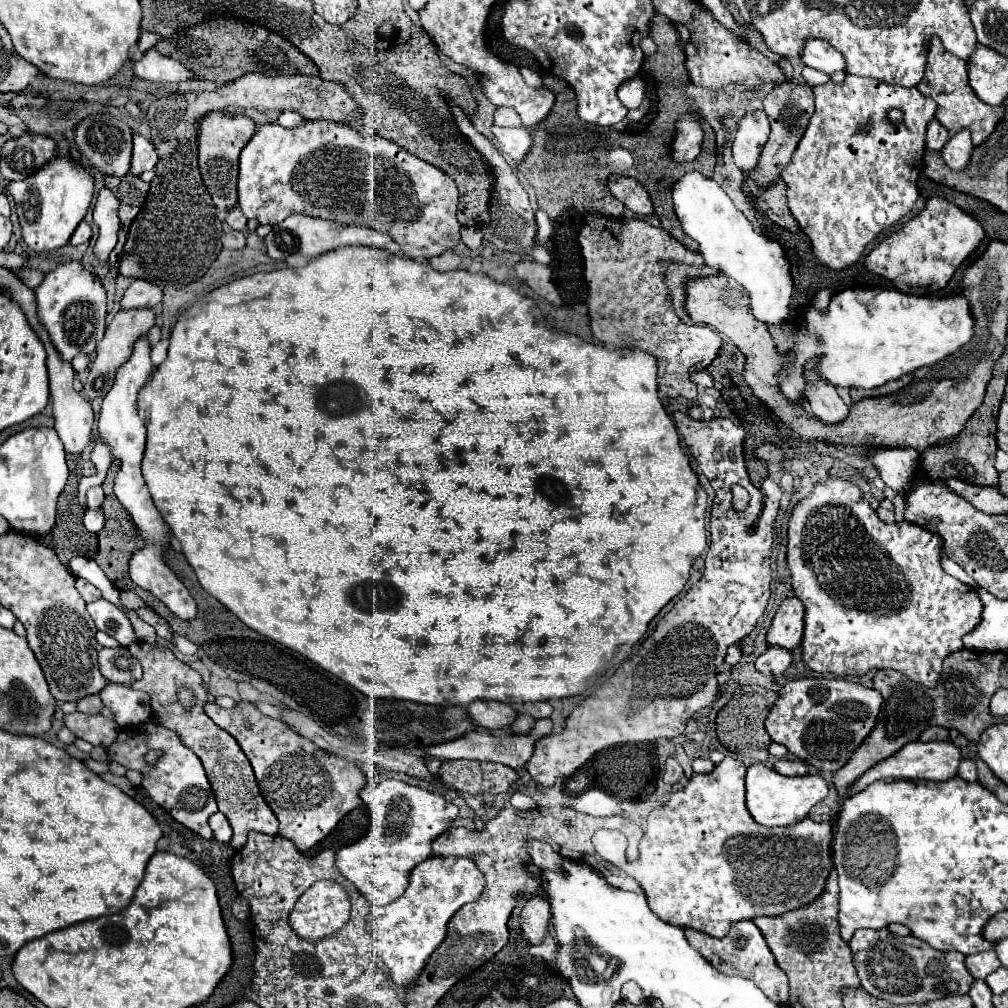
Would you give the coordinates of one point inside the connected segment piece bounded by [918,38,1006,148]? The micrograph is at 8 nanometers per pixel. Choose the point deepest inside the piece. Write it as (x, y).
(946, 80)

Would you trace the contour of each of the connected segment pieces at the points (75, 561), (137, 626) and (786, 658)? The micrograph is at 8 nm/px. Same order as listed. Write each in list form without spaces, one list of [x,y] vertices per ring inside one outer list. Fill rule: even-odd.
[[[74,556],[70,562],[68,562],[68,568],[74,576],[78,578],[84,578],[88,582],[92,582],[96,588],[102,590],[102,596],[106,600],[110,600],[112,604],[120,604],[120,598],[118,598],[118,590],[112,586],[112,582],[104,576],[104,572],[100,570],[100,566],[90,560],[90,558],[82,558],[82,556]]]
[[[125,609],[124,613],[127,618],[130,618],[130,622],[132,622],[132,626],[134,626],[134,632],[136,632],[136,636],[138,636],[138,640],[156,644],[158,636],[156,636],[156,632],[154,632],[154,628],[152,628],[150,624],[144,624],[144,620],[140,620],[140,618],[134,614],[134,610]]]
[[[770,646],[764,654],[758,656],[756,670],[762,672],[762,674],[780,676],[790,666],[790,662],[792,662],[792,652],[790,650],[778,648],[778,646]]]

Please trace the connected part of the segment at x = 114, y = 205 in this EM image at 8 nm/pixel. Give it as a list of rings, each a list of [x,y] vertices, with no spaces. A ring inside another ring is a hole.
[[[102,188],[96,196],[94,204],[94,214],[96,214],[96,224],[100,228],[98,242],[94,246],[94,252],[100,260],[108,260],[110,252],[116,246],[118,240],[118,230],[120,230],[120,218],[118,218],[118,198],[108,190]]]

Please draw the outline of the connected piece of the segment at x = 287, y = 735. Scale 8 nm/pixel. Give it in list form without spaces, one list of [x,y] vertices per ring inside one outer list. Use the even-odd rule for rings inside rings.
[[[208,702],[204,710],[220,728],[236,738],[254,768],[260,794],[280,822],[278,834],[294,842],[300,852],[310,850],[350,810],[362,804],[360,790],[368,784],[368,778],[354,764],[320,750],[314,742],[288,728],[288,724],[264,716],[252,702],[240,702],[232,710]],[[246,722],[252,726],[246,728]]]

